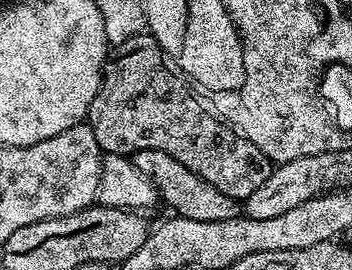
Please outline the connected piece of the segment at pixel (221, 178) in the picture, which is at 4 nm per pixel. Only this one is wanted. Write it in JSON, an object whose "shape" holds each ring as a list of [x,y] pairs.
{"shape":[[[150,34],[131,37],[110,49],[107,60],[103,63],[99,89],[87,111],[86,123],[91,125],[93,138],[97,138],[103,153],[134,157],[135,152],[142,148],[165,150],[165,154],[173,154],[173,158],[177,158],[181,166],[189,166],[193,174],[205,178],[209,186],[217,186],[221,194],[229,194],[229,198],[240,202],[247,200],[253,190],[261,190],[261,186],[265,186],[265,178],[269,178],[273,167],[269,157],[261,154],[261,150],[257,150],[253,142],[245,139],[218,115],[208,111],[204,101],[188,87],[184,77],[172,67],[168,57],[164,56],[162,46]]]}

